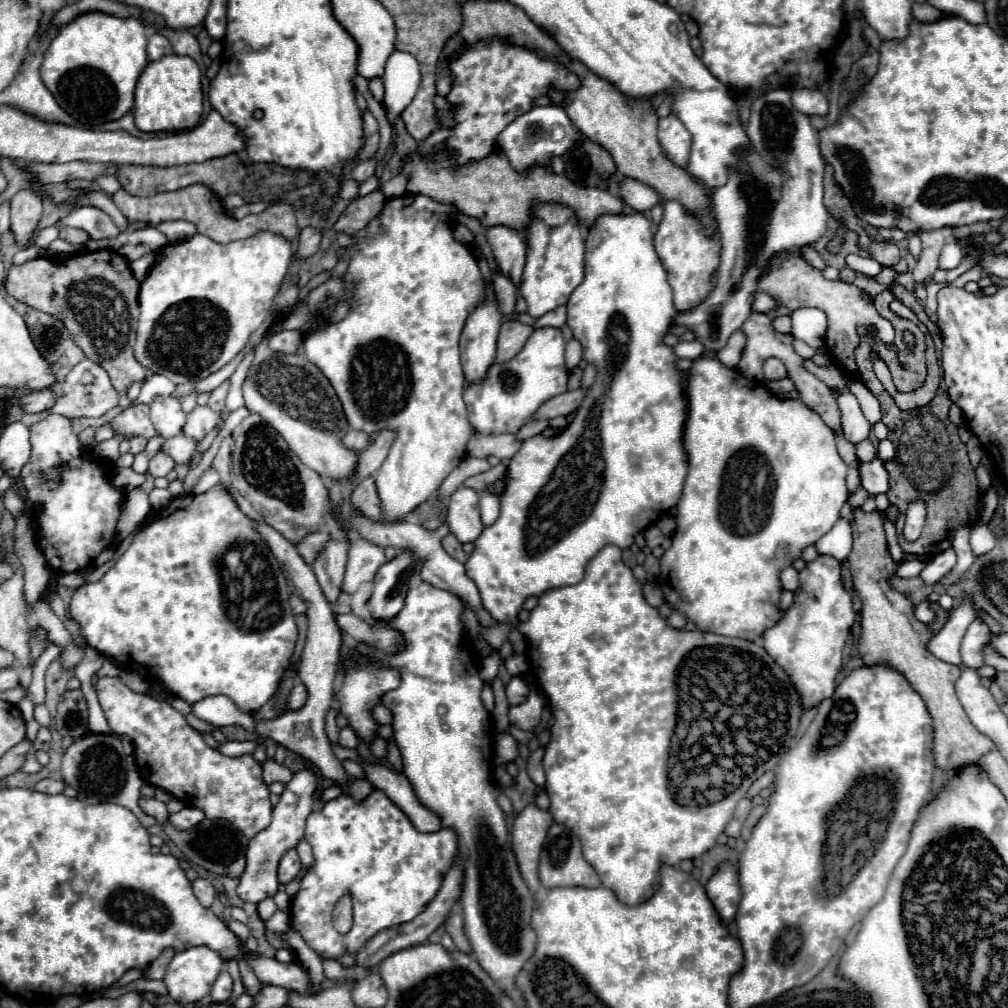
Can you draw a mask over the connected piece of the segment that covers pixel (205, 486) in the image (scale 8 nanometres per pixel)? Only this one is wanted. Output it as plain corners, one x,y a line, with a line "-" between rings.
207,470
207,472
203,472
203,476
199,478
199,482
193,486
193,494
201,494
201,492
207,492
209,488
213,488
215,484
219,484
219,474
217,474
217,470

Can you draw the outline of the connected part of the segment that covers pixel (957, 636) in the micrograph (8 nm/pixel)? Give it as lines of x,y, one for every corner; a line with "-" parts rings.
965,598
957,608
951,610
949,620
945,622
945,626
941,628
941,632
937,632
933,636
933,640
927,644
929,652
933,656
937,656
943,662
949,664
961,664
961,656
959,656
959,644
969,628
969,624
977,618
975,608
971,598

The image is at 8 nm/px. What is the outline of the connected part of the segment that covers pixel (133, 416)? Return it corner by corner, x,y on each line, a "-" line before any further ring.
135,404
117,414
107,426
113,428
117,436
123,438
133,438
133,436
143,436
143,438
153,438
157,436
151,420
149,420
149,406
147,404

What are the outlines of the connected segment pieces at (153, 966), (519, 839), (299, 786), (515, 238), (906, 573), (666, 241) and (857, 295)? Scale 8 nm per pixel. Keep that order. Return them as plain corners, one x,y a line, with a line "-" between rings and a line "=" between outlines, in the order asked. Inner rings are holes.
165,950
157,960
153,960
145,972
147,980
161,980
165,976
165,968
169,964
169,960
173,958
173,950
=
529,804
523,812
519,812
513,824
513,832
511,832
513,850
519,862
519,870
533,894
541,888
541,882
537,878
537,862
543,840
551,824
553,824
551,814
539,810
535,804
=
311,770
297,772
291,778
291,782
285,784
281,800
273,808
271,824
249,840
247,866
245,866
245,872
241,874
239,886
237,886
237,896
243,902
259,904
265,898
275,896
275,892
279,888
279,880
277,880
279,860
281,860
281,856
285,856
285,852
289,852
291,848
297,848
297,844
303,840
305,820
313,810
313,792
315,792
315,788
317,788
317,780
315,780
315,774
=
493,226
487,230
485,238
493,250
495,262
503,276
507,276
519,288
527,260
527,246
521,234
505,226
=
927,556
925,560
909,560
909,562
903,562
901,568
897,570
897,576
903,576
903,578
911,578
911,576
919,576
921,570
933,560
933,556
=
671,200
671,202
663,202
663,220
655,234
655,250
669,274
675,308
683,312
691,306
701,304
713,288
711,274
719,268
719,256
721,256
719,234
709,238
703,232
703,226
697,220
697,216
687,214
679,202
=
779,252
769,260
767,272
759,276
757,288
769,296
773,296
781,306
789,310
799,310
799,308
819,308
827,314
827,340
825,340
825,350
833,362
835,368
839,368
847,376
857,376
857,364
855,364
855,350
861,344
861,334
857,328
863,332
869,332
875,336
879,342
885,346
893,346
895,340
895,330
889,320
885,320
873,306
873,300
849,282
843,280
825,280
821,270
809,266
797,252

